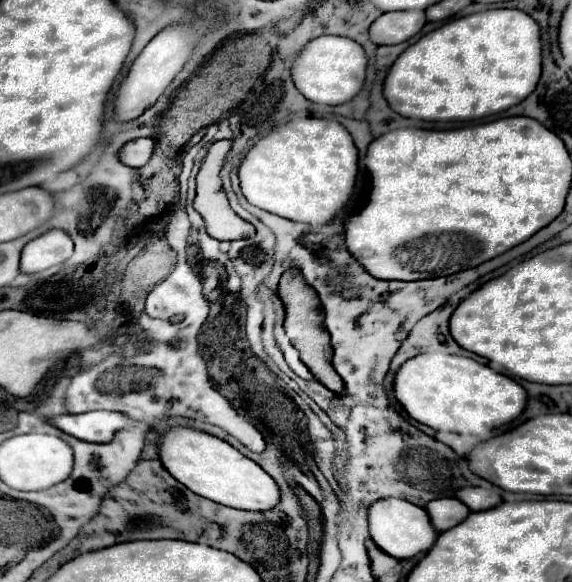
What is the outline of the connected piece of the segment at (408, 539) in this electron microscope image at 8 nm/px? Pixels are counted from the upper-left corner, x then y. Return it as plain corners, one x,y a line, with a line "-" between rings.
383,498
367,508
367,520
369,520
369,534
373,542
387,554
405,560
405,558
415,558
427,552
431,544
435,542
435,528
431,528
429,516
423,508
403,500
403,498

